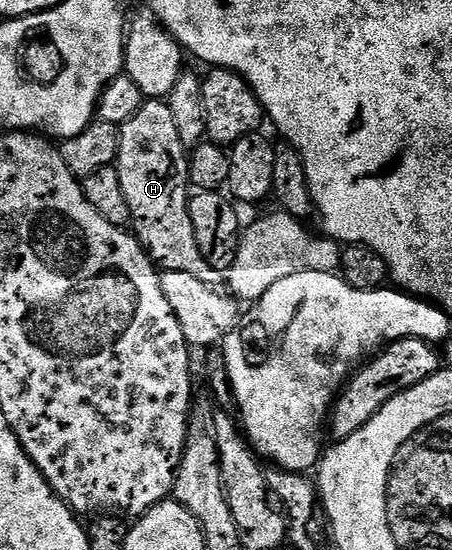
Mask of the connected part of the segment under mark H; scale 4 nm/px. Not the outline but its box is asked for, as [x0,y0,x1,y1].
[115,100,222,287]

